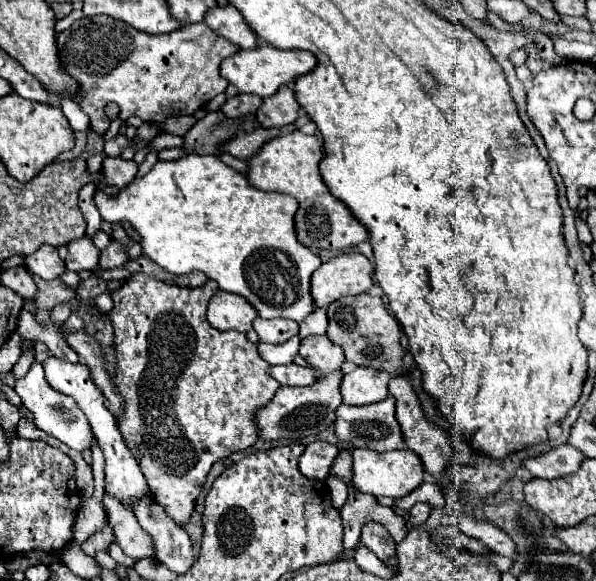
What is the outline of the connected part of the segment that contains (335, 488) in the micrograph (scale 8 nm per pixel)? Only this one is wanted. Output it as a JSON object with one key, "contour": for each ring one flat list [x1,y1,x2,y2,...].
{"contour":[[330,477,326,481,328,489,330,489,330,497,332,497,332,505,336,505,336,509,340,509,344,505,344,499,348,497,348,491,346,491,346,485,344,481,340,481,340,477]]}

